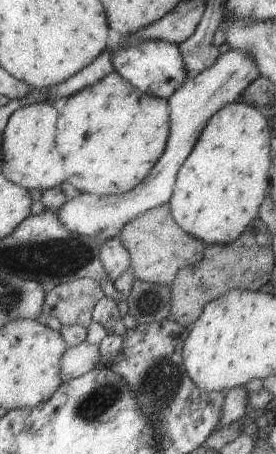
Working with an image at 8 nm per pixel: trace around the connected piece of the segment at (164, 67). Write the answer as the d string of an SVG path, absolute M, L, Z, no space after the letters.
M144 39L137 44L120 45L112 51L110 63L113 70L132 87L165 100L182 85L187 76L178 45L162 40Z

